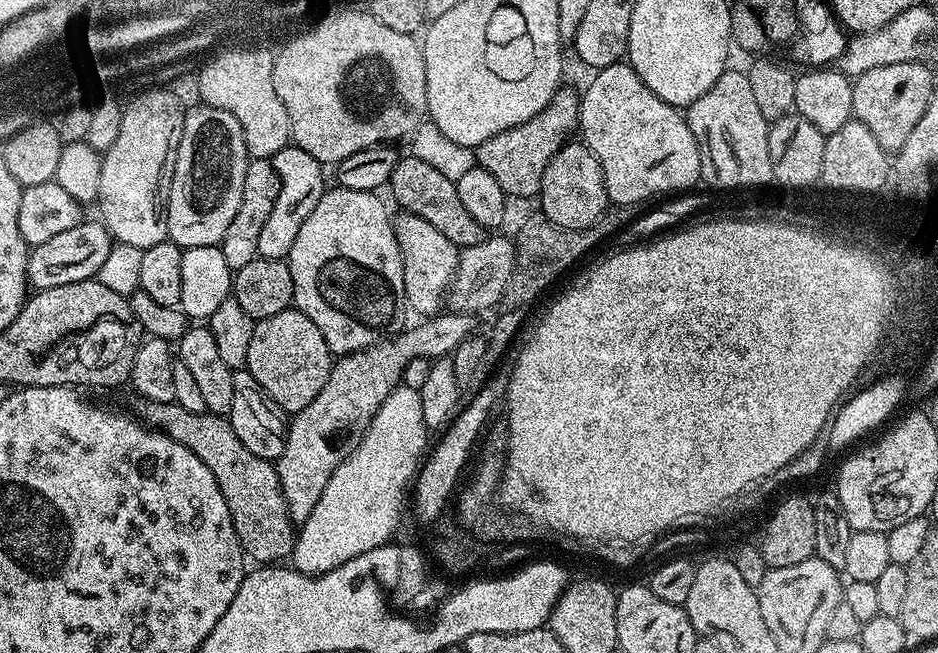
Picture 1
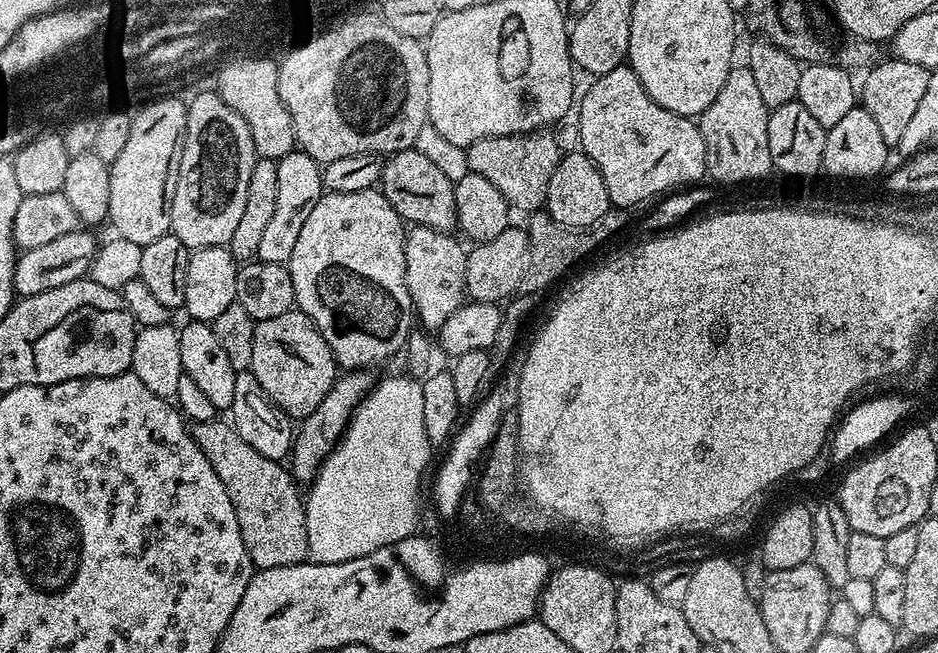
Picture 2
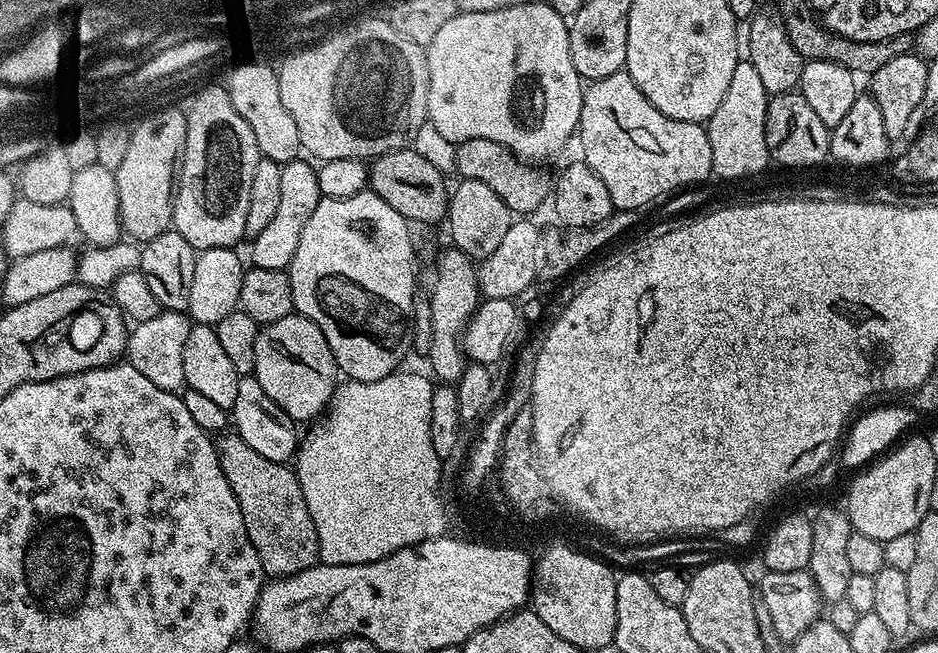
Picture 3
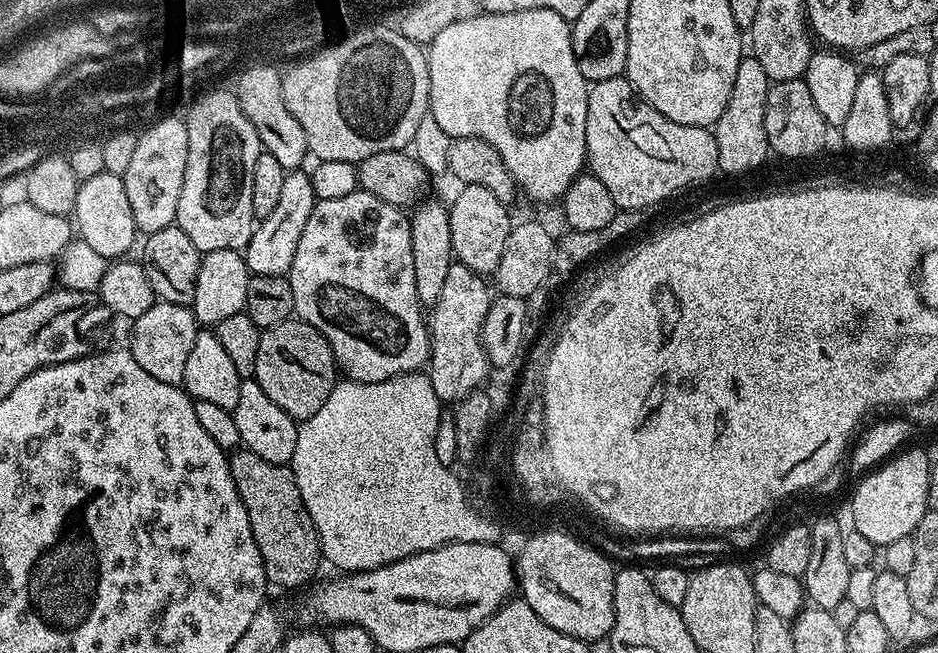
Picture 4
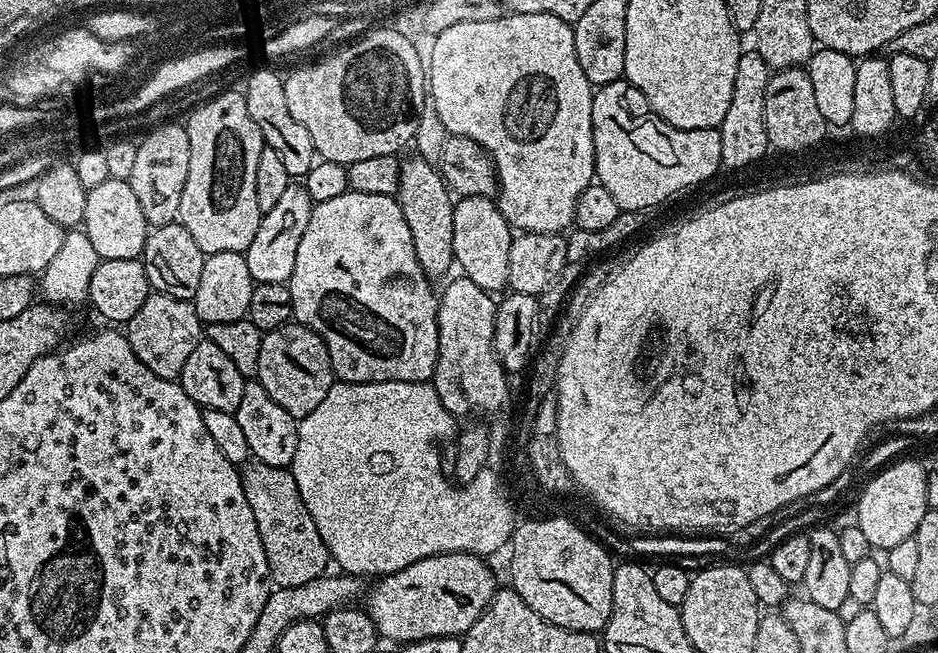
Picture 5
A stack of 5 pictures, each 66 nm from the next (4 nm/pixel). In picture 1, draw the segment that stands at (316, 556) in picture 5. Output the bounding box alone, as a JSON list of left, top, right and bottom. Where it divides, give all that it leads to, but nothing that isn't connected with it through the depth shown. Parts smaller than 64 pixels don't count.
[135,398,297,566]

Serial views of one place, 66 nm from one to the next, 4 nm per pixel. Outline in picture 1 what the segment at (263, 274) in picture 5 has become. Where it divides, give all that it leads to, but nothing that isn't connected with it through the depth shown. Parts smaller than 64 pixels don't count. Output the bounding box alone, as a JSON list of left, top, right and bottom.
[257,146,326,260]

